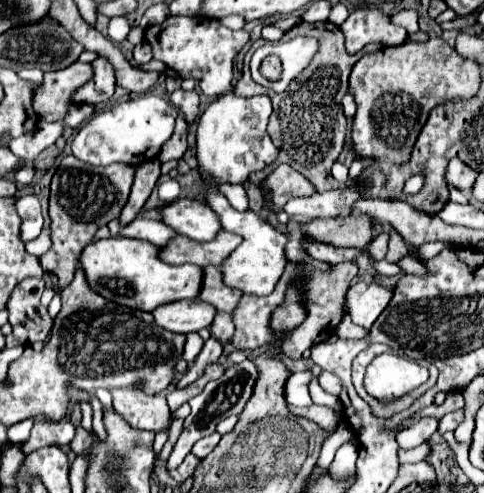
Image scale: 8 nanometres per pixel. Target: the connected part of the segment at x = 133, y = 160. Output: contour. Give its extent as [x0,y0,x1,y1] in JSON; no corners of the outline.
[73,95,177,165]

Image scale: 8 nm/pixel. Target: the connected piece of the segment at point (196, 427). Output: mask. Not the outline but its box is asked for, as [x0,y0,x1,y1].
[167,359,259,471]

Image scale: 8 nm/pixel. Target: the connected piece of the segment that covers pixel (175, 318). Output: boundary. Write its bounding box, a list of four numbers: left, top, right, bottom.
[153,299,217,333]

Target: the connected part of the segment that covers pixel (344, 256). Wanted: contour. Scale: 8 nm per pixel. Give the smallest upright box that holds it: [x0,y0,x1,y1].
[301,239,363,265]

